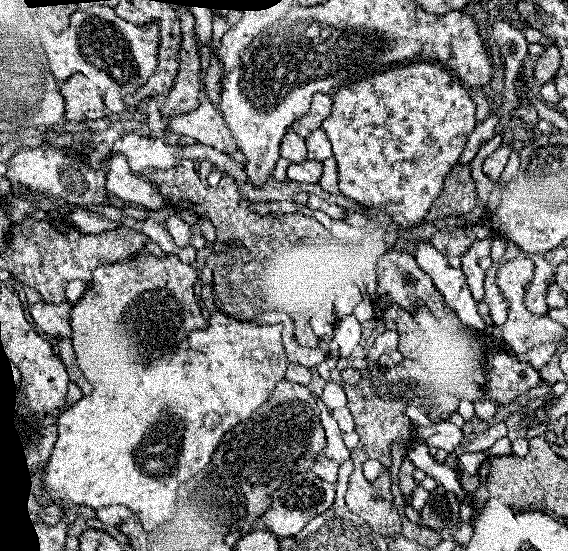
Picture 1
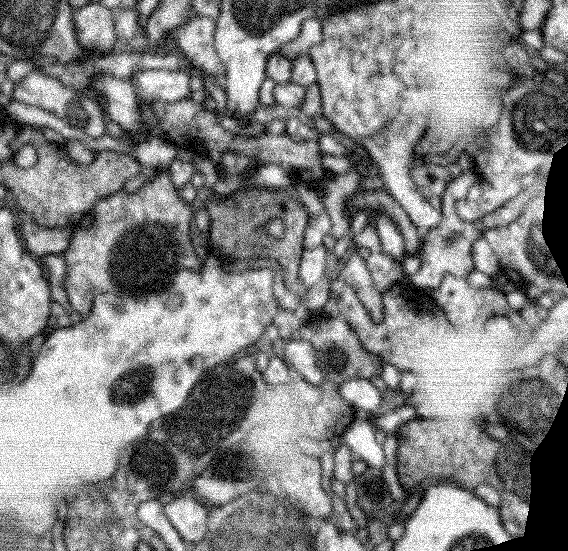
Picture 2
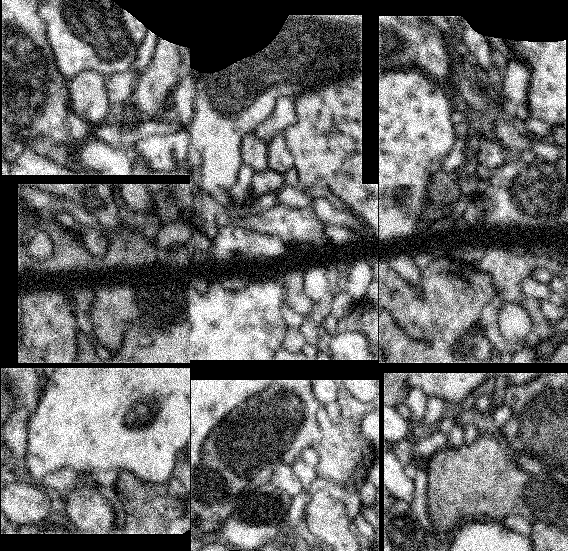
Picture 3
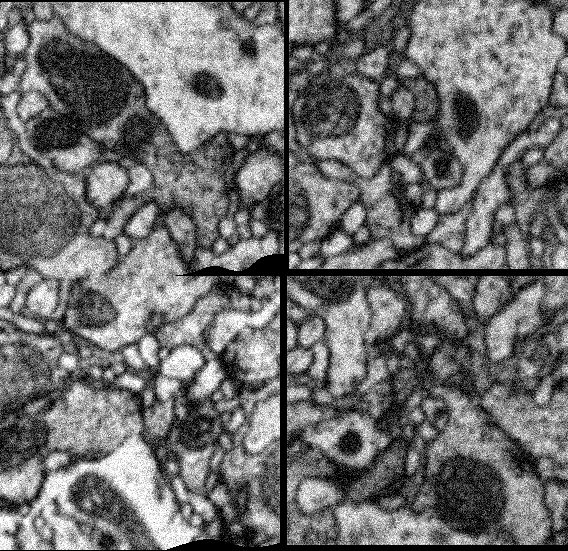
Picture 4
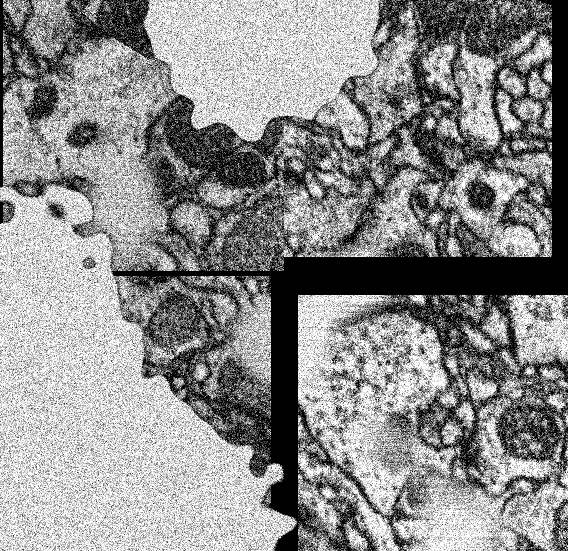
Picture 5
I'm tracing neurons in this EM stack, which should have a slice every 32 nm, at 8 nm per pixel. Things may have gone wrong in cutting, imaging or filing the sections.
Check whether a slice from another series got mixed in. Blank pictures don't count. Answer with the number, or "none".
none

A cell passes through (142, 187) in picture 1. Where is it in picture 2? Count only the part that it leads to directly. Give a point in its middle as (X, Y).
(121, 108)

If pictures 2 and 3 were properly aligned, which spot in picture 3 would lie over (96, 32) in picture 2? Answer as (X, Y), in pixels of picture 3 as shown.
(89, 100)

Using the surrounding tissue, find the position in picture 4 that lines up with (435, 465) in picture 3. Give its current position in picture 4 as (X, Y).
(133, 402)

